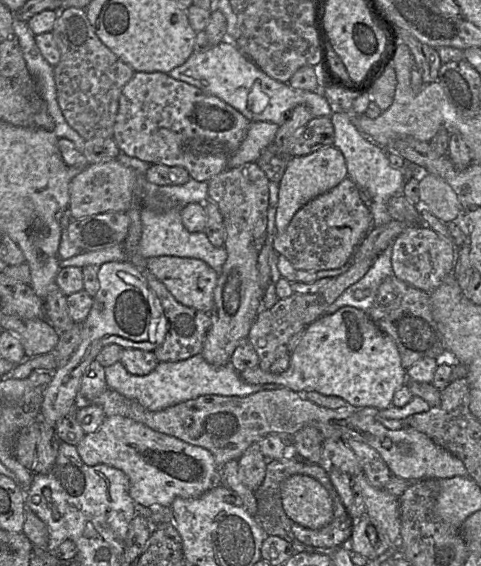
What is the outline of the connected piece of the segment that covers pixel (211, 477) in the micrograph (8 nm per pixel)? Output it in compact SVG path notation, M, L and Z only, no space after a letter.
M123 416L107 417L96 431L86 434L76 447L80 458L86 465L105 464L124 472L129 479L129 494L139 509L171 507L177 497L195 498L223 484L222 467L216 463L214 456L207 449L157 432Z

